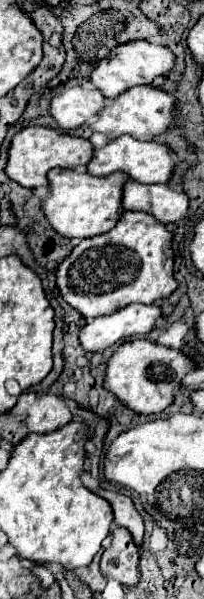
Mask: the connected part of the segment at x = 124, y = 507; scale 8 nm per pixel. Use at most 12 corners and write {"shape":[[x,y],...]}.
{"shape":[[97,489],[113,507],[115,523],[143,543],[143,519],[133,501],[117,491]]}

